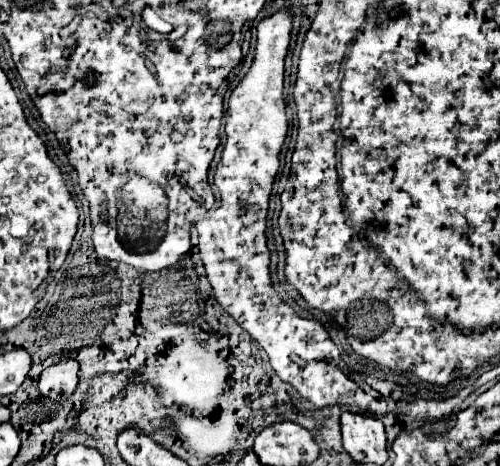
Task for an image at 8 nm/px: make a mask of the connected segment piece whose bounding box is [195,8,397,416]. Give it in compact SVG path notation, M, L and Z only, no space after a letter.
M285 8L263 18L257 26L253 64L229 98L229 118L225 124L227 144L221 162L215 168L215 186L221 194L221 206L195 224L199 232L199 252L217 302L231 312L237 324L267 352L275 374L283 382L289 382L315 408L345 404L359 408L363 414L383 416L389 414L389 408L397 408L397 404L393 404L393 400L385 400L385 396L375 390L361 390L349 380L349 376L337 374L337 370L341 372L337 366L341 353L329 340L323 324L299 318L271 288L265 220L269 196L279 170L279 150L287 136L283 62L289 38L291 14Z

